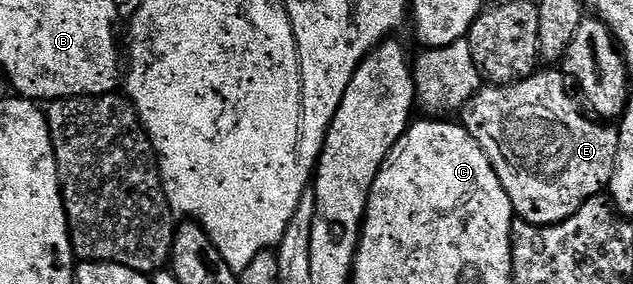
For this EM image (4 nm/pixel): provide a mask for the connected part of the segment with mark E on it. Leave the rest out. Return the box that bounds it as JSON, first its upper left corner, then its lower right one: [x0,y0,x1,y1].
[460,68,617,226]

